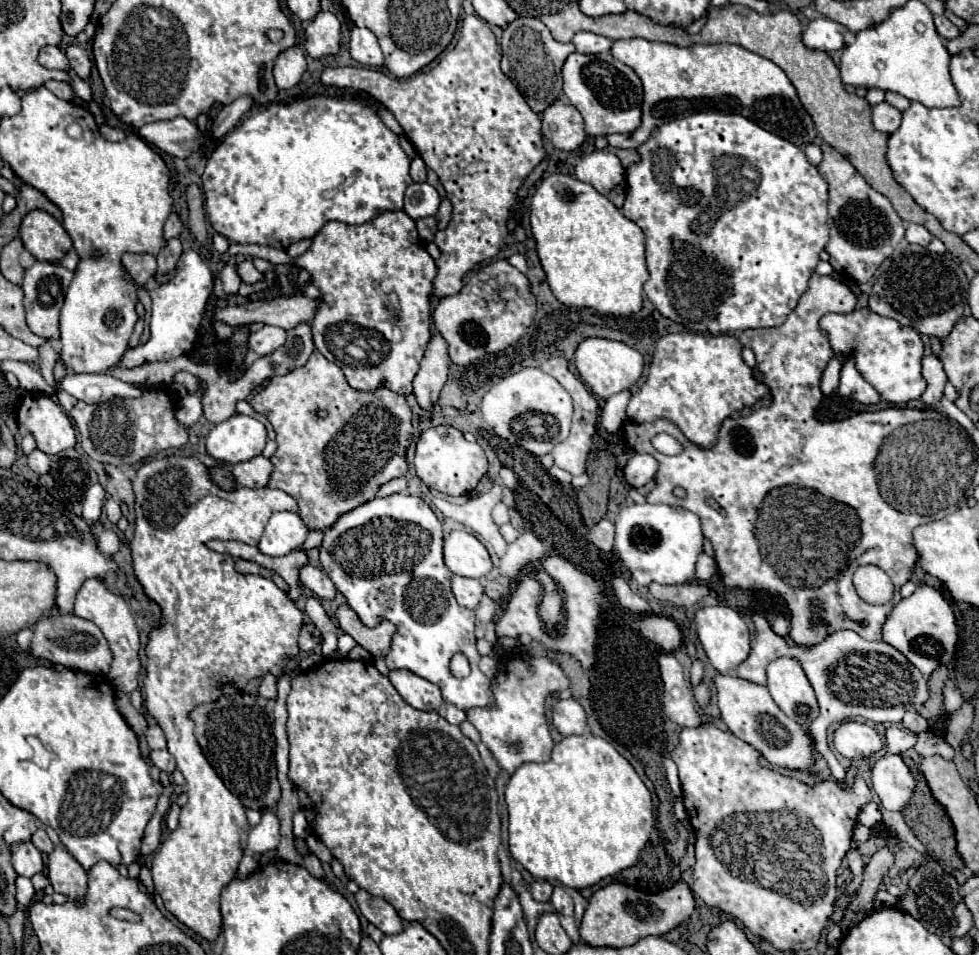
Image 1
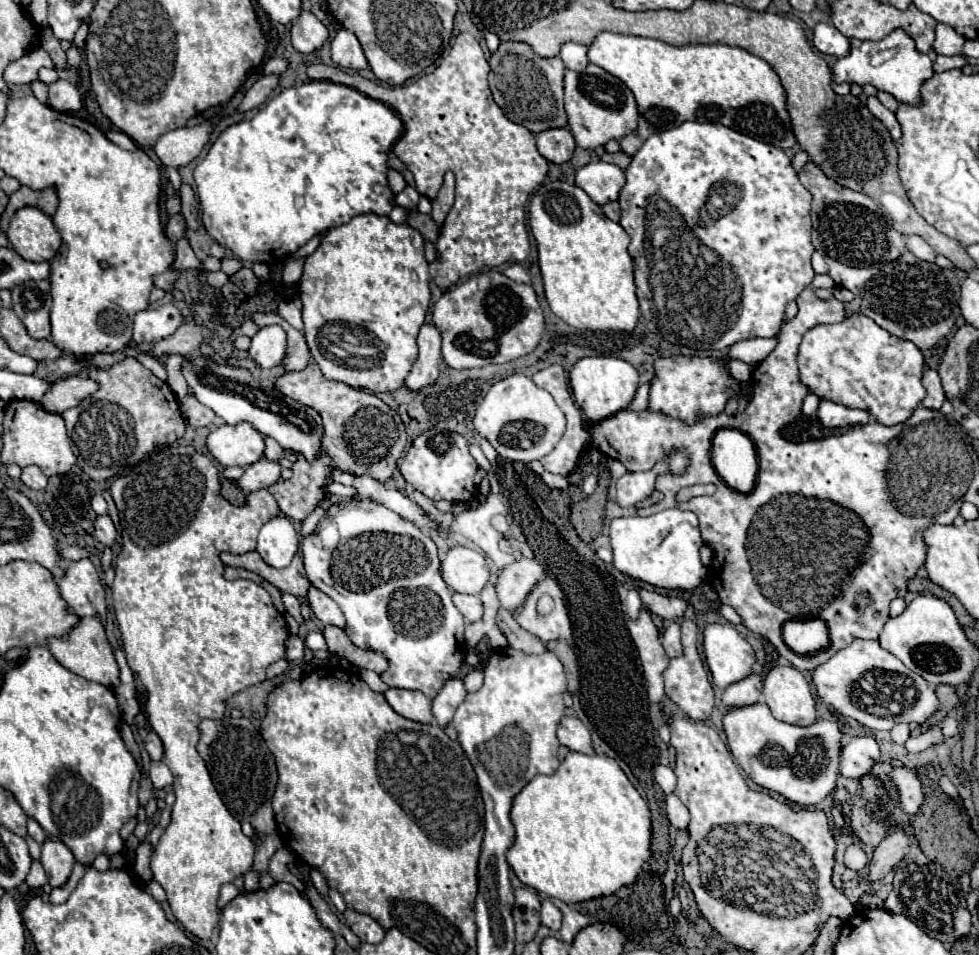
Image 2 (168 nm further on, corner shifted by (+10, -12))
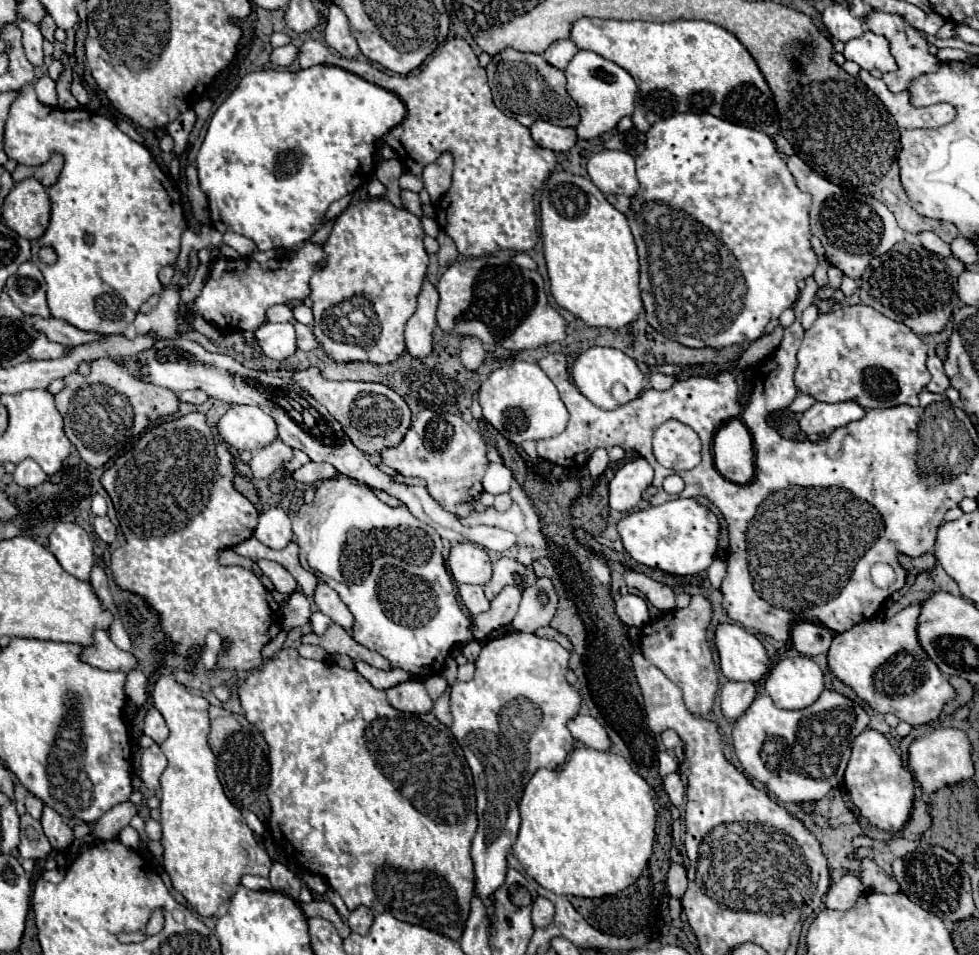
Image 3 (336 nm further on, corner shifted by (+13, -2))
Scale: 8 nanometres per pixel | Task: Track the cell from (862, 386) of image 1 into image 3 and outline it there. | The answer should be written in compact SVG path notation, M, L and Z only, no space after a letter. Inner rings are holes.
M840 401L840 403L814 403L800 417L800 429L808 435L810 441L818 441L820 435L830 433L834 427L848 425L864 417L864 407L856 401Z

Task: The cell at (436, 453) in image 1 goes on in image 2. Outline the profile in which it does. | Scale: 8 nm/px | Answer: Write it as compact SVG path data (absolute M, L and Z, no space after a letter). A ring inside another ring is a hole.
M437 429L421 433L413 441L403 463L399 465L399 471L407 483L411 483L415 489L425 493L433 501L449 501L449 503L465 503L475 495L477 487L473 477L477 469L479 465L469 453L469 441L459 433L441 433Z

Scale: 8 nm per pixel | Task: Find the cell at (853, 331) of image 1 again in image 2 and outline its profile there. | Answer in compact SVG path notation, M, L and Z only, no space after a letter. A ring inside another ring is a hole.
M853 313L833 325L817 325L809 329L799 345L799 375L801 383L809 389L809 393L817 395L819 399L841 403L851 409L865 409L881 425L905 423L913 415L917 405L923 401L927 393L921 383L923 365L923 355L913 341L899 339L887 333L873 319L861 313Z

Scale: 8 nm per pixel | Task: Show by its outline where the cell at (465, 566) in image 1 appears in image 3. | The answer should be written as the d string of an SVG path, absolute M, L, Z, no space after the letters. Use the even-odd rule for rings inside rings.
M454 543L448 555L448 567L458 585L484 585L492 577L492 563L484 547L476 543Z

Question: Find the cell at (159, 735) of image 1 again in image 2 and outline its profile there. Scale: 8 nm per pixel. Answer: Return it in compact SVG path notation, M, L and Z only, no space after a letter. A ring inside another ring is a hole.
M149 731L147 739L145 739L145 749L149 753L149 757L153 761L161 761L163 759L163 743L159 739L159 735L155 731Z

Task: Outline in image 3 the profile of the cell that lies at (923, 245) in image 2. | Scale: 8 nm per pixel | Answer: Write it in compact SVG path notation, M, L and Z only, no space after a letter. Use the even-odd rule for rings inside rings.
M930 231L918 233L916 239L920 241L922 247L926 247L928 251L932 251L932 253L936 253L936 255L940 255L940 257L948 257L948 255L952 255L952 253L950 253L950 245L944 243L938 235L934 235L934 233L930 233Z

